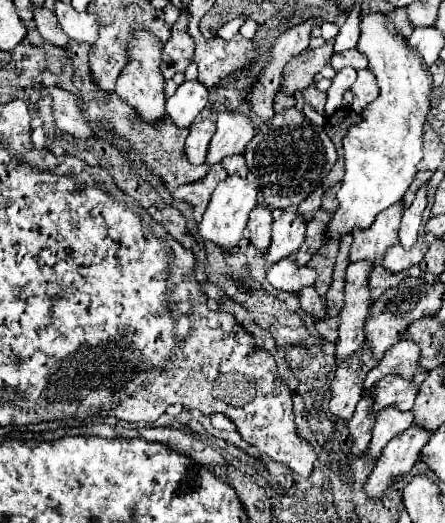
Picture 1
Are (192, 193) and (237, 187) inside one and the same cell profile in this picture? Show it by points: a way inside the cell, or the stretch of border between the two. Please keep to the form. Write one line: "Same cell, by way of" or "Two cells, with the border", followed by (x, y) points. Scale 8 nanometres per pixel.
Two cells, with the border (198, 224), (202, 221), (214, 190), (228, 176)

